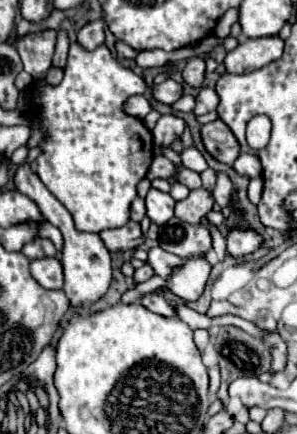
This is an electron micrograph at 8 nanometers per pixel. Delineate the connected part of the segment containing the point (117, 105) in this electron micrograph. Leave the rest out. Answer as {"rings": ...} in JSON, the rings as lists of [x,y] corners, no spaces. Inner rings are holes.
{"rings":[[[75,43],[69,49],[69,61],[61,83],[57,87],[45,85],[41,97],[31,99],[33,109],[29,109],[29,115],[41,117],[47,129],[47,139],[41,145],[43,155],[31,163],[31,171],[39,175],[43,185],[67,207],[79,231],[99,233],[103,229],[121,227],[129,221],[129,205],[137,197],[135,185],[145,177],[153,159],[153,137],[141,119],[123,113],[123,103],[131,95],[143,91],[145,81],[131,69],[119,65],[105,45],[95,51],[87,51]]]}

